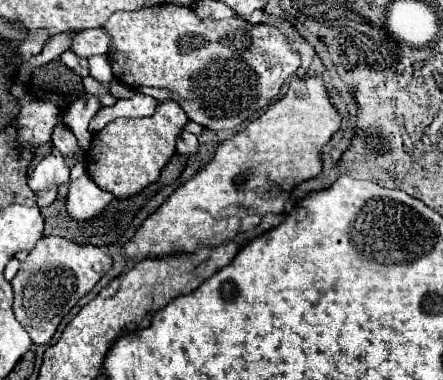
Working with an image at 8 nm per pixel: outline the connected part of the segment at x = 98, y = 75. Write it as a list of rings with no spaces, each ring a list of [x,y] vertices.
[[[91,55],[89,57],[89,73],[91,73],[93,79],[97,79],[101,83],[101,87],[105,91],[109,91],[109,85],[115,79],[115,75],[111,71],[107,55]]]

